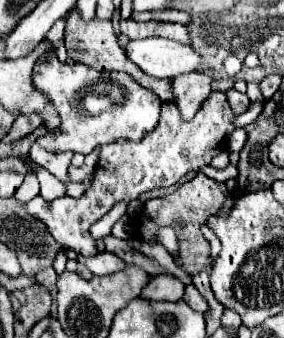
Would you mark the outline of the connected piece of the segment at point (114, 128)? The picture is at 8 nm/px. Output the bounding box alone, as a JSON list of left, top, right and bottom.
[33,55,161,153]

